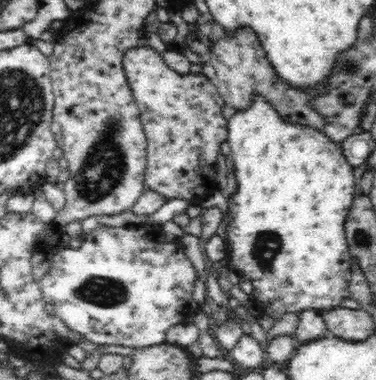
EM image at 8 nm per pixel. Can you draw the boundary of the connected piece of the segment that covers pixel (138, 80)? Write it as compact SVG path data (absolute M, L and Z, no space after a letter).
M136 46L130 49L127 49L124 52L122 61L123 70L125 71L125 76L127 77L127 82L131 87L132 95L138 104L139 116L141 123L143 124L143 130L145 136L147 137L147 171L145 173L145 184L148 185L152 192L162 195L167 201L173 199L183 199L190 202L192 205L200 204L204 198L208 197L214 191L220 191L216 183L217 175L217 157L220 155L220 144L223 141L227 140L228 130L227 130L227 121L226 118L220 117L220 99L216 97L216 86L214 87L213 82L210 82L201 72L198 74L186 73L181 74L177 71L174 71L171 67L168 67L168 64L164 61L161 53L154 50L149 46Z

